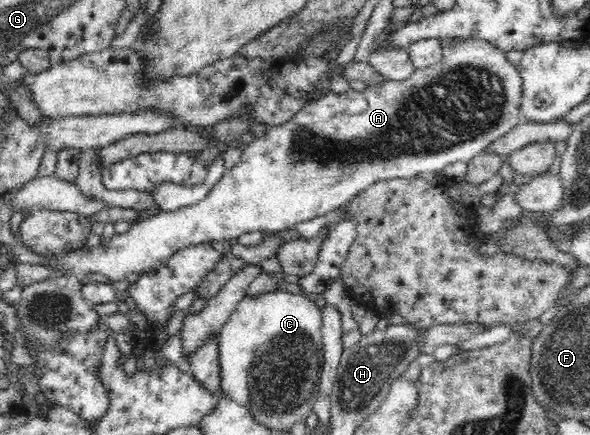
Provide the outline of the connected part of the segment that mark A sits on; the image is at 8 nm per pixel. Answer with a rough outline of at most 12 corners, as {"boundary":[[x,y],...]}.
{"boundary":[[478,38],[330,89],[243,145],[199,203],[51,267],[125,280],[291,232],[378,181],[468,163],[523,80]]}

